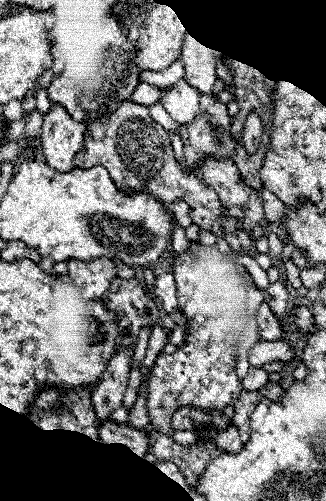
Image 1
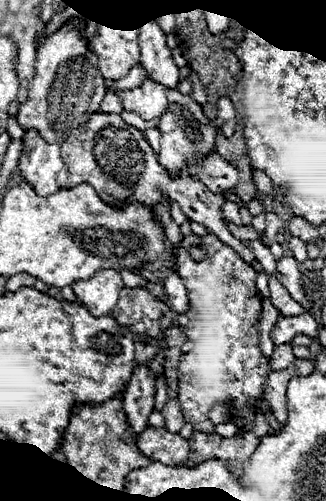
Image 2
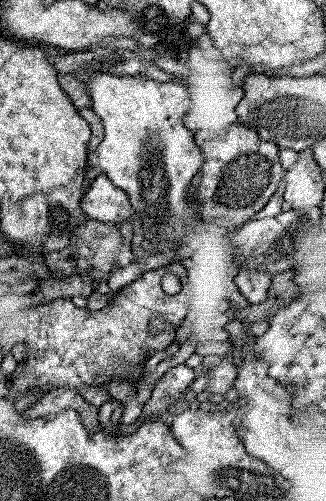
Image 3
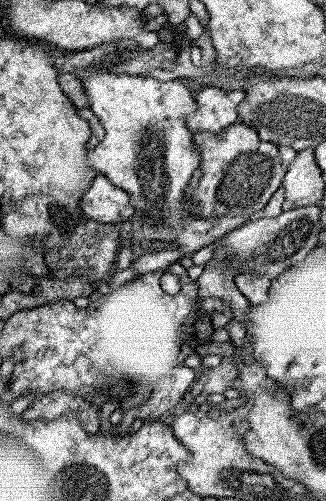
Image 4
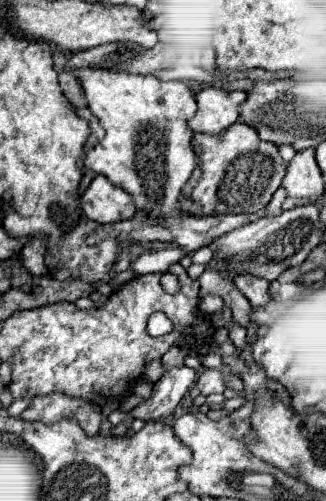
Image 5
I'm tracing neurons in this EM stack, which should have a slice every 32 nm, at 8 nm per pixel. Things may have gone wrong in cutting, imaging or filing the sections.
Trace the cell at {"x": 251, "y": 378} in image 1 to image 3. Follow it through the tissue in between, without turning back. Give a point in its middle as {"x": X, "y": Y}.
{"x": 97, "y": 396}

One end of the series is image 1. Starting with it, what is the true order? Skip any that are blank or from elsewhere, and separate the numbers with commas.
1, 2, 3, 4, 5

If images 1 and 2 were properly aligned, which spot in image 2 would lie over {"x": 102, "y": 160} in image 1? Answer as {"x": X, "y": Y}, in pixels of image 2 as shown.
{"x": 84, "y": 175}

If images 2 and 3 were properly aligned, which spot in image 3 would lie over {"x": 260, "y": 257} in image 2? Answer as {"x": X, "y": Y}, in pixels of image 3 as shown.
{"x": 184, "y": 345}

